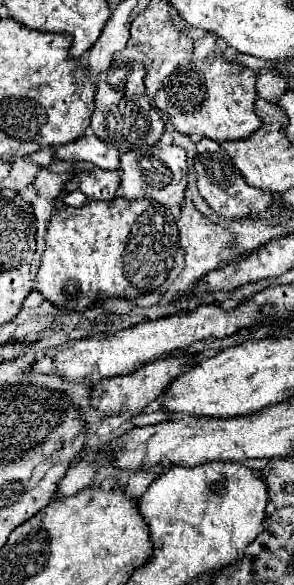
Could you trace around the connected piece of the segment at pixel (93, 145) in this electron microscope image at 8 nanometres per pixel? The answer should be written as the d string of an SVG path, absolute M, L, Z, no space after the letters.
M84 135L72 143L52 147L54 159L68 161L68 163L82 163L88 161L94 167L114 171L120 167L120 155L116 147L102 143L96 135Z

